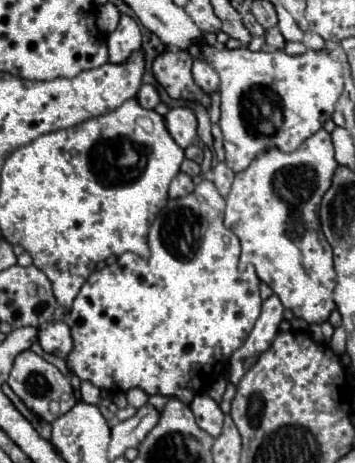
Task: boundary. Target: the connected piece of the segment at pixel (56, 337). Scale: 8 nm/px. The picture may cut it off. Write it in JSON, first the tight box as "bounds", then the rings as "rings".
{"bounds":[38,319,72,359],"rings":[[[62,319],[42,323],[42,327],[38,327],[38,343],[46,353],[66,359],[66,355],[72,351],[72,335],[68,325]]]}

